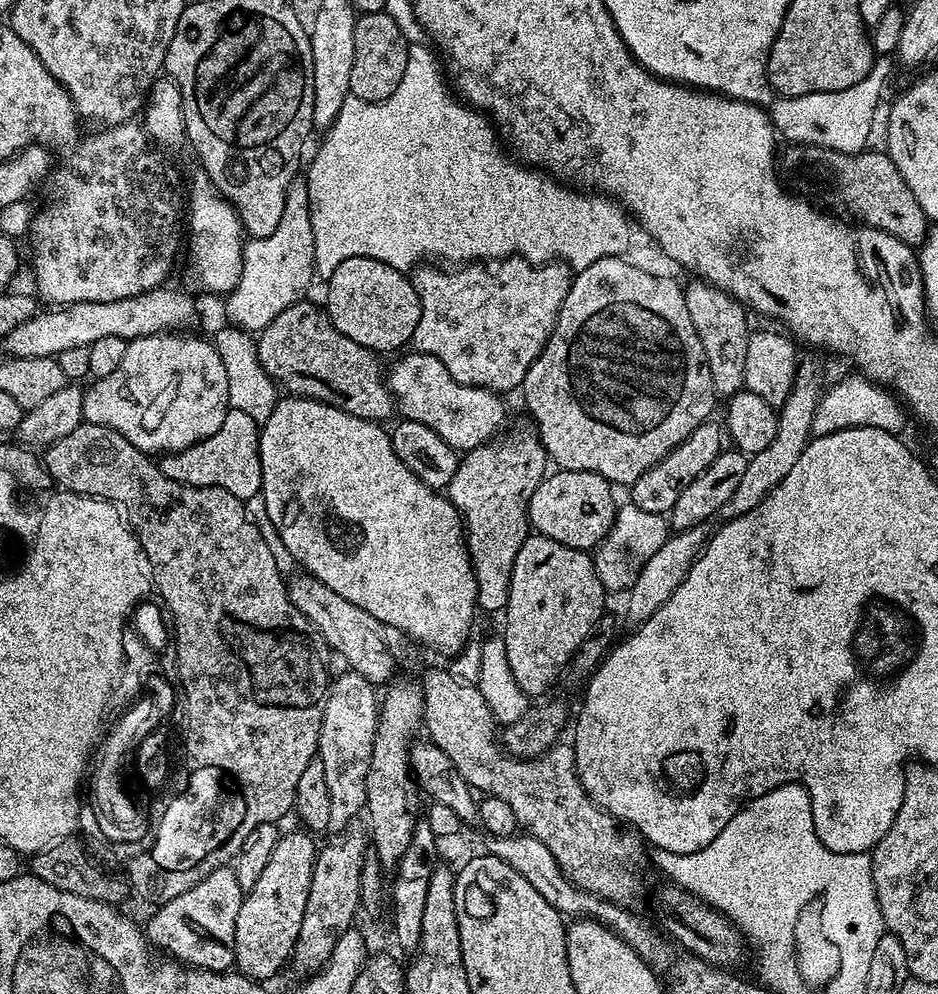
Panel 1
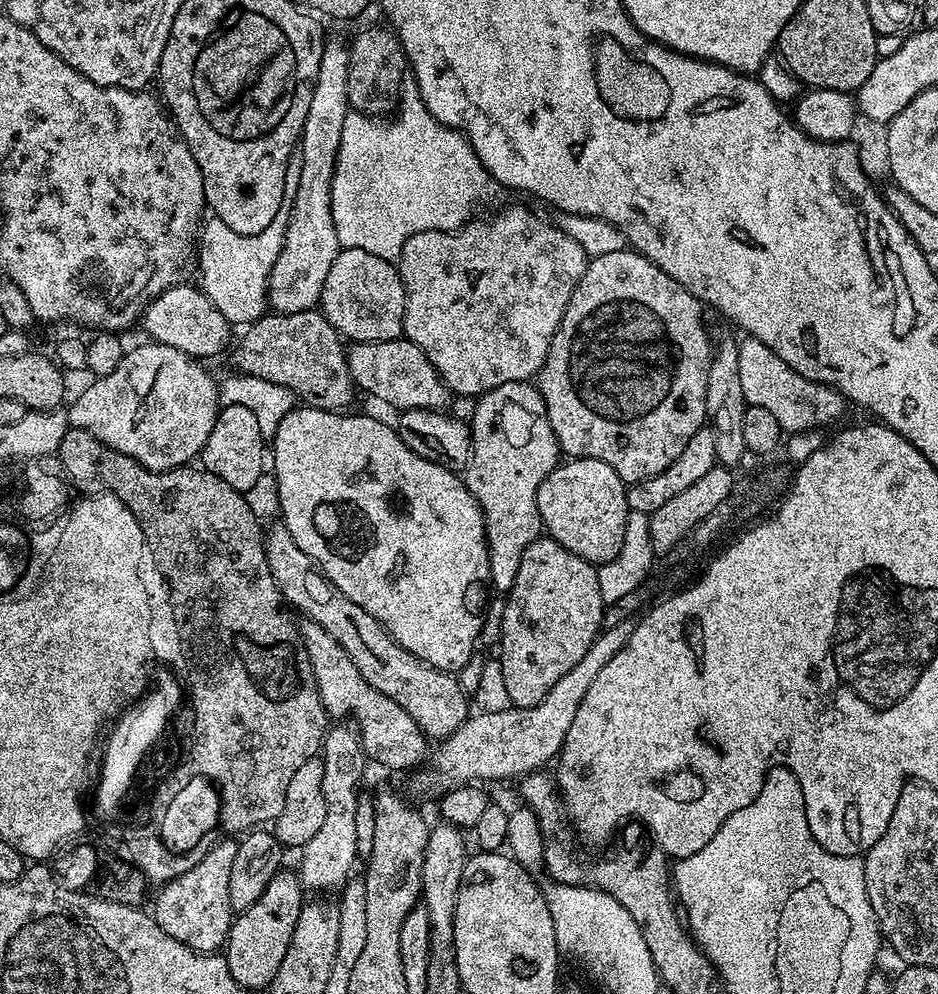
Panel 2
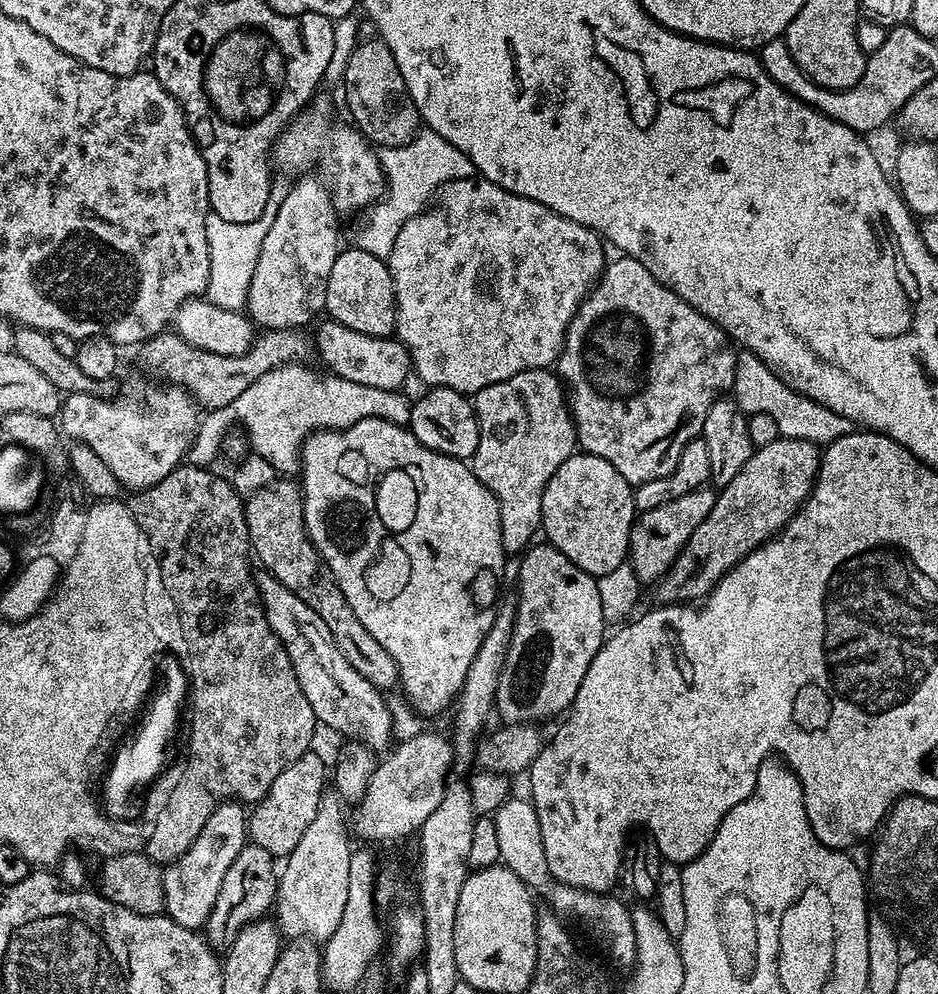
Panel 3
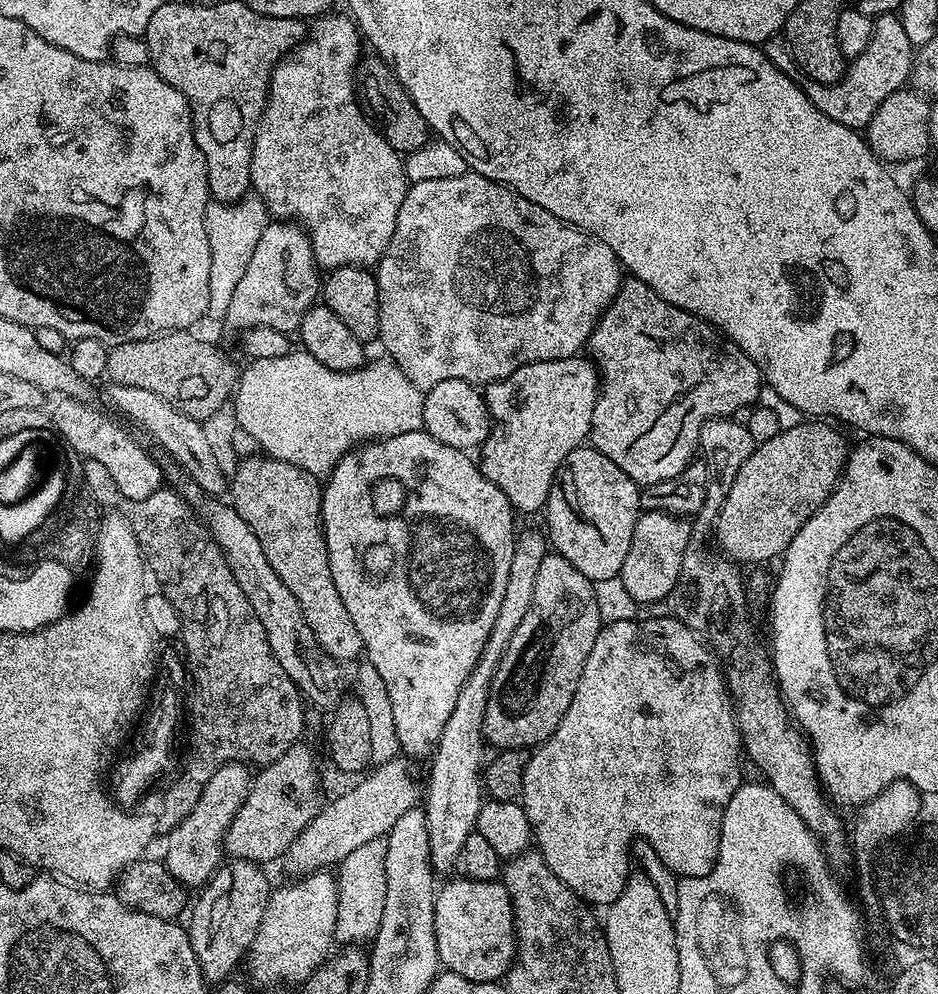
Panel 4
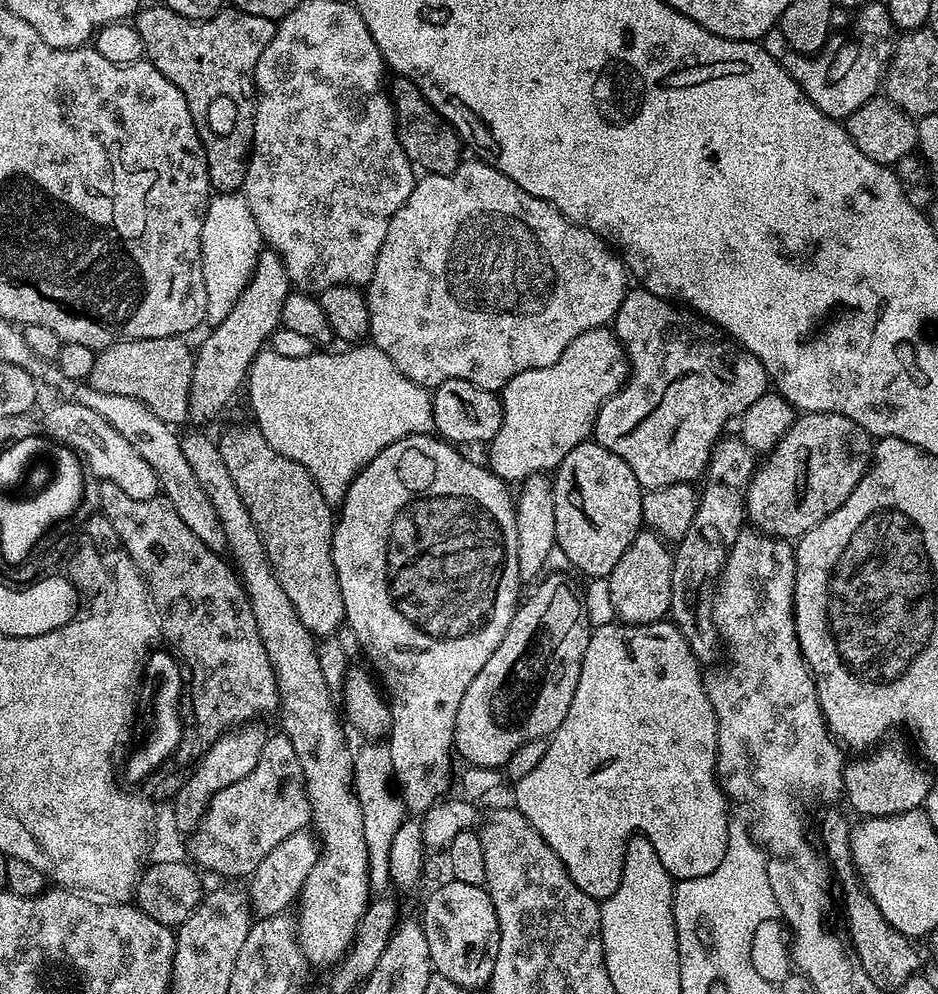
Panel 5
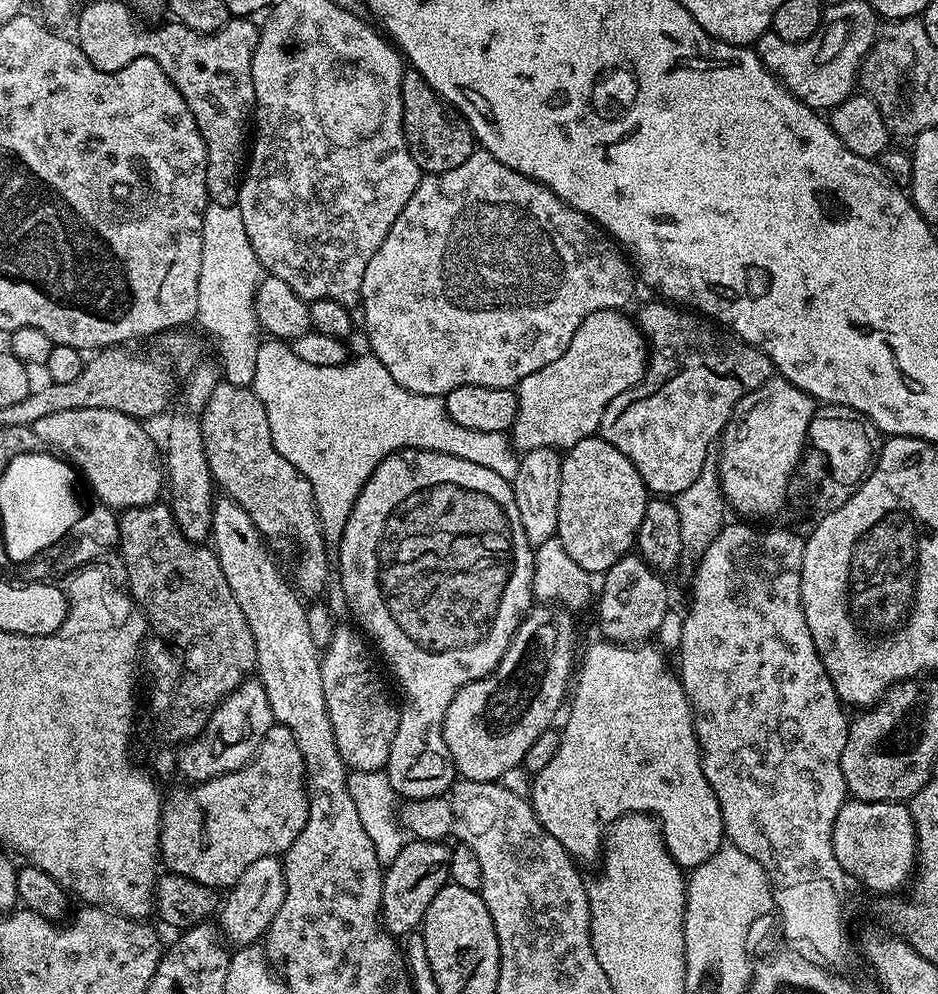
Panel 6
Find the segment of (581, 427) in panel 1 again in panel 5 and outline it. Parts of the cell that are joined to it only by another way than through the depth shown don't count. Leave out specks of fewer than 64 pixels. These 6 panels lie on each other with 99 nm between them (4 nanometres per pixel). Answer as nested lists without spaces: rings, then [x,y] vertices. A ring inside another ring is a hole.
[[[639,286],[624,293],[622,306],[618,306],[616,311],[614,331],[617,338],[620,339],[620,345],[624,347],[624,355],[628,357],[630,371],[624,385],[600,408],[594,429],[595,443],[606,446],[606,450],[618,454],[618,458],[622,458],[622,462],[626,462],[626,466],[630,466],[630,470],[634,470],[634,478],[638,478],[641,489],[647,490],[658,486],[674,486],[675,484],[692,484],[699,481],[703,477],[705,468],[708,467],[712,447],[720,439],[726,422],[734,415],[743,415],[745,410],[754,406],[754,402],[758,402],[758,398],[762,398],[765,392],[769,391],[770,381],[762,362],[758,362],[758,358],[754,358],[754,354],[750,354],[750,350],[746,350],[742,345],[736,343],[731,336],[725,334],[715,324],[693,314],[691,311],[681,310],[675,303],[663,300],[661,296],[655,296],[653,292],[648,292]]]

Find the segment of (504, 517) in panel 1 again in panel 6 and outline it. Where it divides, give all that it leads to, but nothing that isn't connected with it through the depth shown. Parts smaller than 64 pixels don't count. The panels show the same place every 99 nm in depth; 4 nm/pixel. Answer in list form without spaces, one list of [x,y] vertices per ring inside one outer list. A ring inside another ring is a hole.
[[[611,308],[592,312],[574,330],[574,338],[570,338],[570,346],[550,366],[542,366],[542,370],[534,370],[534,374],[526,374],[516,385],[516,401],[518,410],[510,429],[512,447],[523,454],[539,448],[555,448],[567,450],[582,442],[587,436],[599,433],[602,414],[618,394],[630,390],[639,384],[648,368],[650,345],[637,321],[627,320],[623,311]]]

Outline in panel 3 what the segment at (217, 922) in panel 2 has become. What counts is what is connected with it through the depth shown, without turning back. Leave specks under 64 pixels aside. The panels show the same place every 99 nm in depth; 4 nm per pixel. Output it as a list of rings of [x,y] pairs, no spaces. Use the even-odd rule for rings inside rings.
[[[221,802],[188,851],[163,869],[164,912],[171,920],[178,922],[178,926],[200,930],[207,925],[210,910],[214,910],[214,902],[218,902],[218,890],[222,890],[222,878],[226,878],[226,870],[230,870],[234,858],[238,858],[249,839],[248,821],[243,803]]]

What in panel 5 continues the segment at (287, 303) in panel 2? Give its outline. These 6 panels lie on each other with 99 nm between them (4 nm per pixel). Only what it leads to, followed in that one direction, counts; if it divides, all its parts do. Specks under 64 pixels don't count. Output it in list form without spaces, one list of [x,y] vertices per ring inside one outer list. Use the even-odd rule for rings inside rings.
[[[271,250],[261,251],[246,290],[242,290],[238,302],[234,302],[234,310],[230,310],[230,314],[226,314],[226,318],[211,329],[212,333],[201,342],[200,349],[195,349],[188,399],[188,420],[196,423],[193,425],[204,426],[215,412],[227,406],[228,399],[239,388],[241,391],[254,358],[265,347],[272,333],[281,327],[280,315],[289,291],[290,281],[280,256]]]

